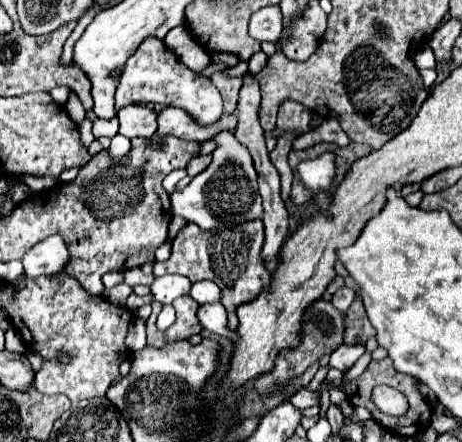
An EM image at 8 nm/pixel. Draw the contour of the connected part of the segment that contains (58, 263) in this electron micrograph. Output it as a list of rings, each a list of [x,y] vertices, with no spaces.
[[[51,235],[37,245],[31,247],[31,251],[25,253],[22,264],[25,273],[31,277],[37,277],[41,273],[59,273],[67,267],[69,251],[61,235]]]

